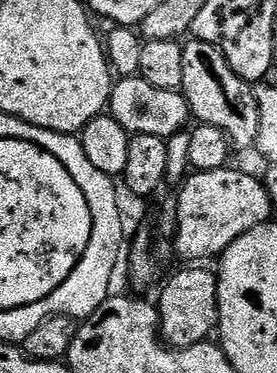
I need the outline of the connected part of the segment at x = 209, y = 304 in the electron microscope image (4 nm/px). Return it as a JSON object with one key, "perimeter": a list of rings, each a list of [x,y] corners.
{"perimeter":[[[185,265],[165,283],[161,300],[155,306],[161,318],[161,338],[176,349],[206,342],[217,330],[219,313],[219,285],[216,274],[205,265]]]}

